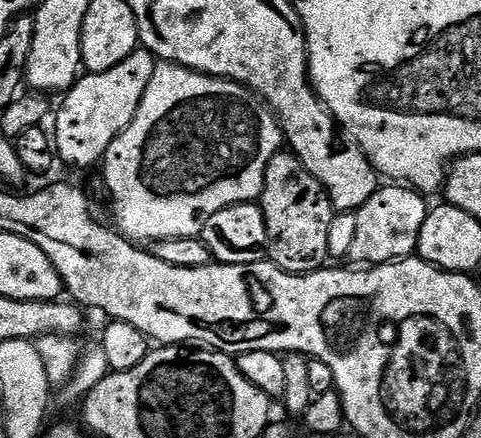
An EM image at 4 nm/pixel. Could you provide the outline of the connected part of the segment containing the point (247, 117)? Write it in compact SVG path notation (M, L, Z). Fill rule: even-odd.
M169 62L159 63L158 68L152 74L152 82L148 82L148 90L144 90L144 98L140 102L140 110L136 110L136 118L108 146L104 169L106 168L106 188L114 199L114 216L118 219L117 231L121 232L131 242L153 242L155 240L171 240L172 238L184 238L185 236L201 237L202 223L212 214L224 210L233 204L248 204L257 201L262 195L264 186L264 170L268 162L274 157L276 150L284 144L282 127L278 125L278 117L266 107L259 97L255 96L249 88L238 84L235 80L224 80L216 76L203 76L200 72L193 72L190 68L182 68L178 64Z

